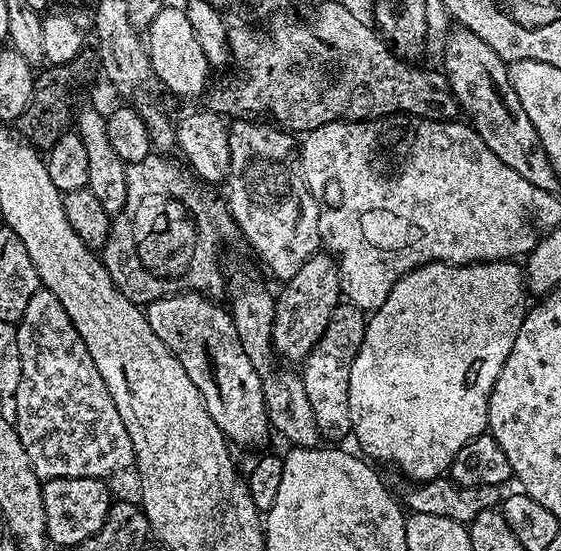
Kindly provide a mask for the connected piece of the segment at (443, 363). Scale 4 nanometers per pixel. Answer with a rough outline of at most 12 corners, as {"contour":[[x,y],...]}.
{"contour":[[516,260],[426,261],[372,310],[351,433],[416,482],[489,427]]}

